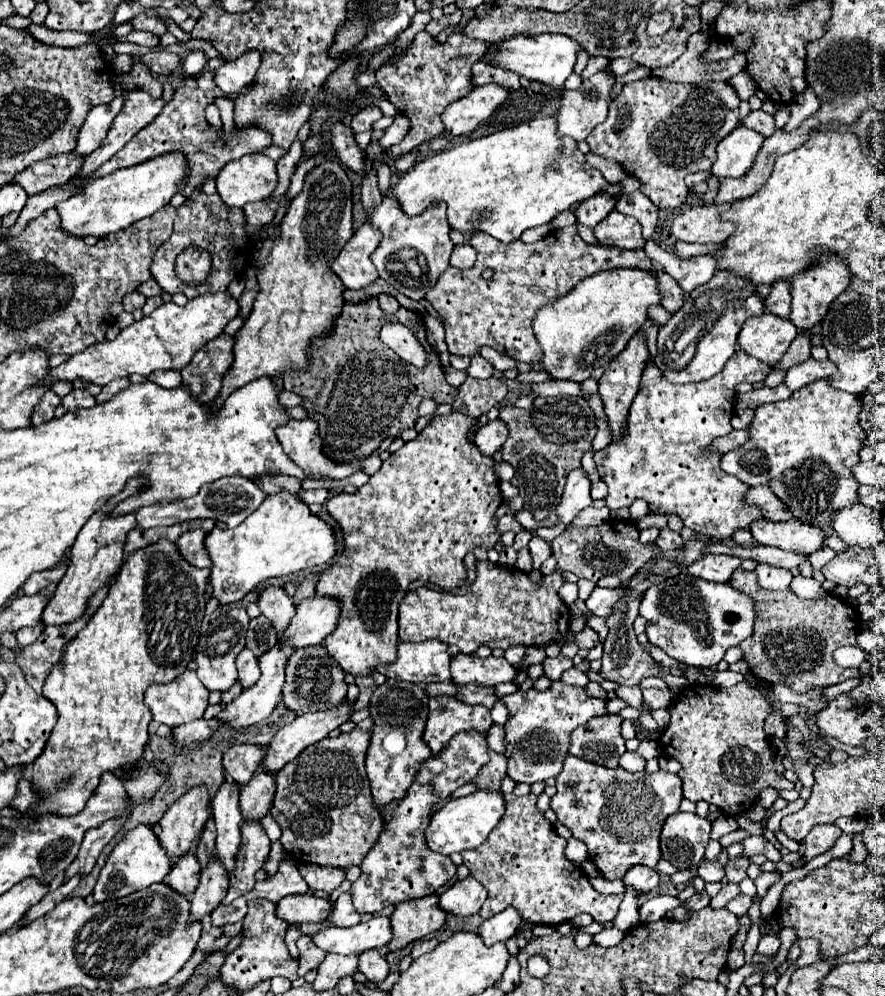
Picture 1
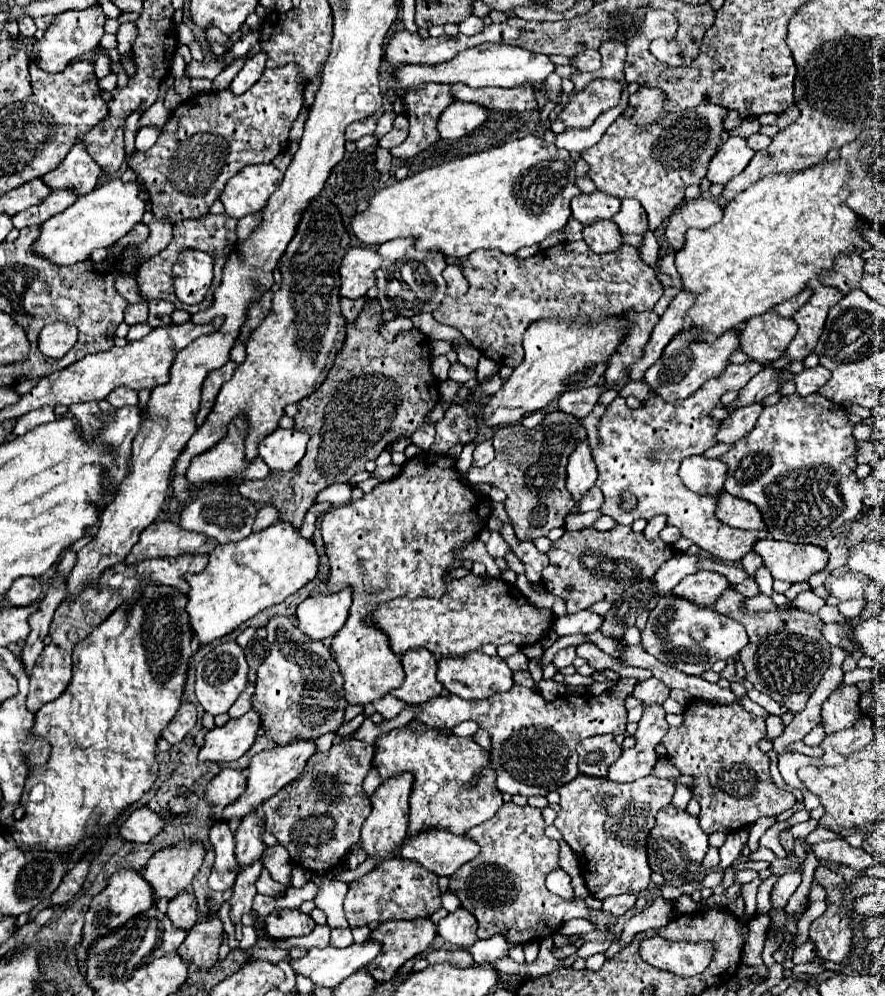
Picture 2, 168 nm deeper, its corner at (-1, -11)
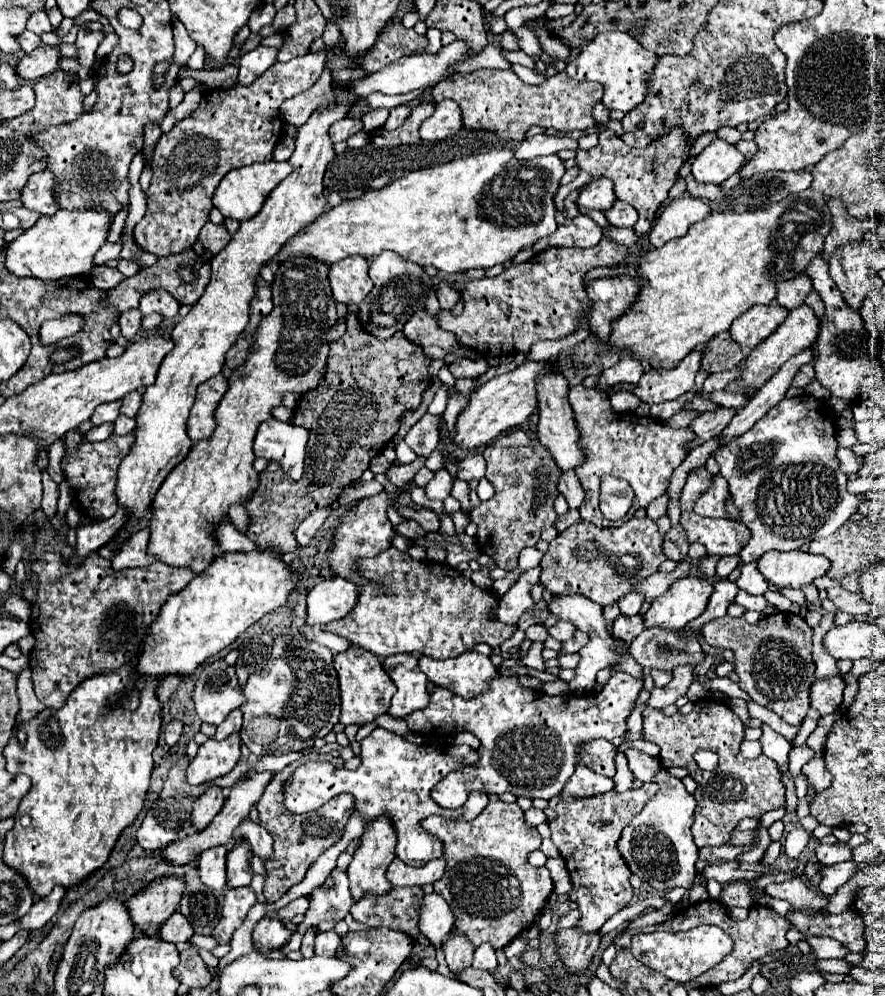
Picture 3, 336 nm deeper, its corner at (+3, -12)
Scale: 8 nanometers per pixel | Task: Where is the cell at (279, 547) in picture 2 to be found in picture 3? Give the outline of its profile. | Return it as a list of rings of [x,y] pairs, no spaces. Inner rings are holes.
[[[269,550],[217,556],[217,560],[201,576],[195,576],[177,596],[169,596],[159,616],[153,620],[151,632],[143,644],[143,650],[137,656],[137,674],[143,678],[167,678],[169,674],[191,676],[207,658],[227,648],[251,624],[255,624],[271,610],[283,606],[287,594],[295,586],[295,580],[297,574],[291,570],[291,566],[285,564],[281,556]]]

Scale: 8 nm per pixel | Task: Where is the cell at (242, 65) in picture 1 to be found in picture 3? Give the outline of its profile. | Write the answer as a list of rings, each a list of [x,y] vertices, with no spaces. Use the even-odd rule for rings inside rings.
[[[257,46],[255,50],[243,54],[239,58],[239,84],[251,84],[255,78],[259,78],[269,66],[277,62],[277,48]]]

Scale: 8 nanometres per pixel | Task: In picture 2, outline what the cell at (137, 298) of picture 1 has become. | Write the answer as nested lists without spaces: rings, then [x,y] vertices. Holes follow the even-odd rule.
[[[137,303],[137,305],[127,305],[125,309],[125,323],[145,323],[147,321],[147,303]]]

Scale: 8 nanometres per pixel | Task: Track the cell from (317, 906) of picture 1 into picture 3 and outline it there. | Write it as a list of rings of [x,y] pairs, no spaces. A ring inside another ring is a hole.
[[[263,918],[255,924],[253,928],[253,944],[255,950],[267,952],[267,950],[279,950],[289,942],[291,930],[283,926],[283,922],[273,920],[273,918]]]

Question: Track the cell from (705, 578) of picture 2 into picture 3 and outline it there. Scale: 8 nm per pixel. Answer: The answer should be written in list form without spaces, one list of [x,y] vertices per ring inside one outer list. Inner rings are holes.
[[[699,576],[673,582],[669,590],[655,598],[643,614],[645,628],[659,626],[669,632],[681,630],[689,620],[701,616],[711,592],[713,584]]]

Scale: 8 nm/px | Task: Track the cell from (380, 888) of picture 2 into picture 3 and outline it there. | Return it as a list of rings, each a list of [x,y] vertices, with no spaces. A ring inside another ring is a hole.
[[[393,888],[385,896],[377,896],[377,900],[365,898],[361,904],[353,904],[351,916],[369,928],[385,926],[397,932],[405,932],[413,938],[413,942],[417,942],[421,900],[421,888]]]

